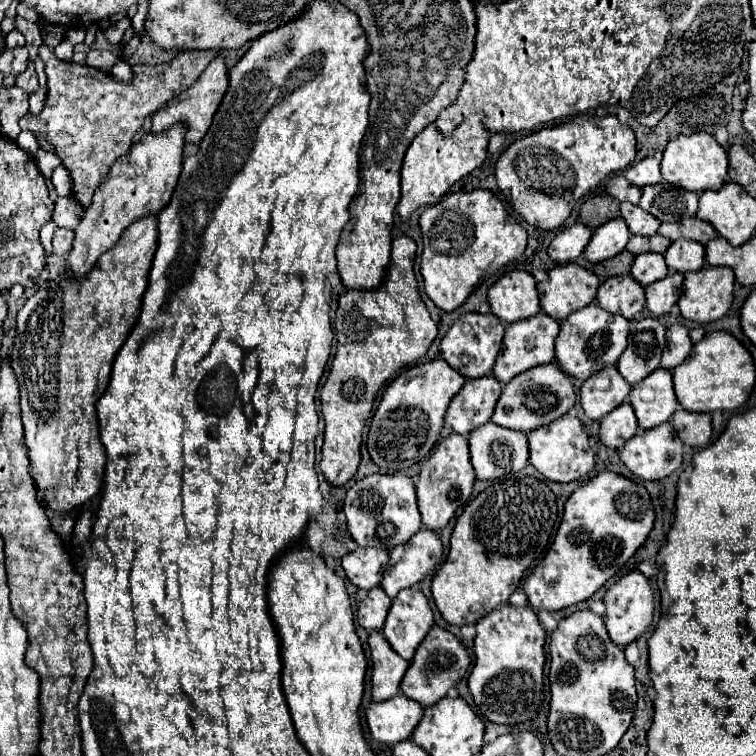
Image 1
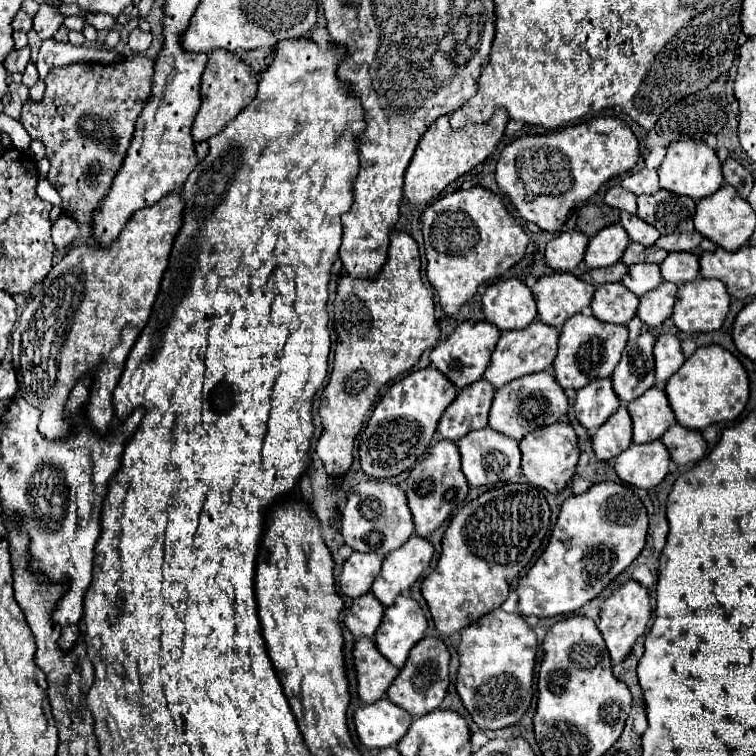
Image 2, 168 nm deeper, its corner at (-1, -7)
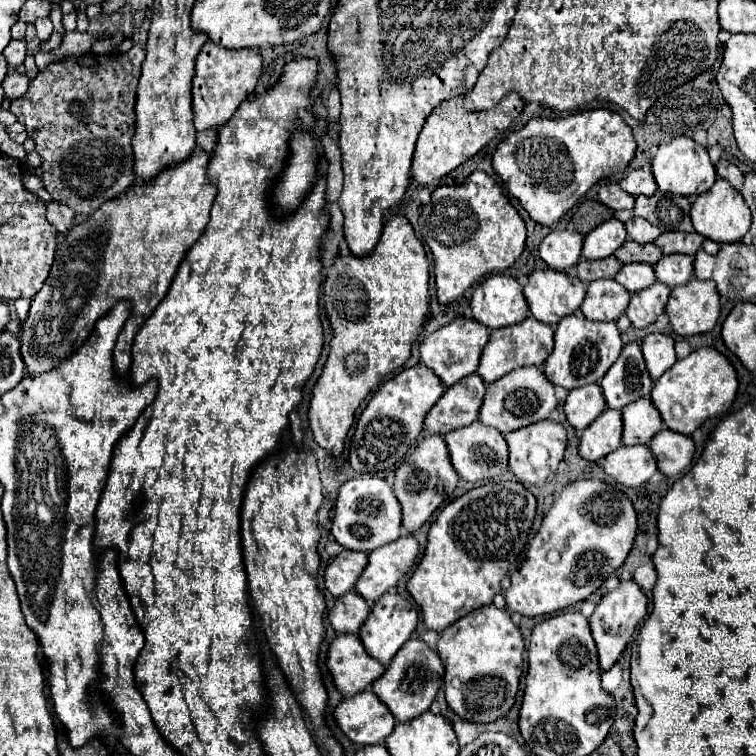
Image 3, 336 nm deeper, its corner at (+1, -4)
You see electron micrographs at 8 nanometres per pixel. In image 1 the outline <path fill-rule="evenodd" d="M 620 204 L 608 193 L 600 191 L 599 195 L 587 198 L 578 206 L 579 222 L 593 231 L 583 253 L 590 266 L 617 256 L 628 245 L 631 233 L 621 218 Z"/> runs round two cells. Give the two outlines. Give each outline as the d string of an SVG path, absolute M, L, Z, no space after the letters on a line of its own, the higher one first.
M600 191L599 195L587 198L584 203L579 204L578 220L590 230L596 230L598 226L606 224L609 220L621 217L620 204L621 202L608 193Z
M623 218L609 220L593 230L593 236L583 253L585 261L593 266L617 256L626 249L630 237L630 230Z

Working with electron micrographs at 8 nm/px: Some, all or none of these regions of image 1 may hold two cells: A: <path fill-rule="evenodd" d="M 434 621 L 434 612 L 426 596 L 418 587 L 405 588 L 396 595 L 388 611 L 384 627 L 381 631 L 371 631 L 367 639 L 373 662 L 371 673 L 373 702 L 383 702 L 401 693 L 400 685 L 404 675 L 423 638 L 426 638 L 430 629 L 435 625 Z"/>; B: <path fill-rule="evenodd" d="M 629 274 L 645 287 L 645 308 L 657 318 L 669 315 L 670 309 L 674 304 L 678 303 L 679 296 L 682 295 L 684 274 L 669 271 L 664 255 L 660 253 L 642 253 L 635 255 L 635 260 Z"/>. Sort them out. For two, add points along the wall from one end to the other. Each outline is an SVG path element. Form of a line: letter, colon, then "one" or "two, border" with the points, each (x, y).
A: two, border (381, 630), (389, 645), (409, 663)
B: two, border (669, 271), (660, 279), (644, 286)

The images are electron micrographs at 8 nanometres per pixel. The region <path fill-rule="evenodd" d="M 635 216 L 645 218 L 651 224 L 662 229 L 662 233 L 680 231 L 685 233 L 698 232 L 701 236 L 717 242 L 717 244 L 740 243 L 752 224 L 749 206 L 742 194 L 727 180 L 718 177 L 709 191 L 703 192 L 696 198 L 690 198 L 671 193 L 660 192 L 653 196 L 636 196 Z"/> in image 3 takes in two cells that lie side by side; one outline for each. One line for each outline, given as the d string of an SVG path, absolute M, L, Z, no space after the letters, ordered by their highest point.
M720 177L709 191L693 198L689 214L696 232L714 240L717 244L740 243L752 224L749 206L745 203L740 191Z
M659 189L653 196L636 196L633 214L645 218L651 224L662 229L662 233L680 231L693 233L689 212L691 211L692 198L660 192Z

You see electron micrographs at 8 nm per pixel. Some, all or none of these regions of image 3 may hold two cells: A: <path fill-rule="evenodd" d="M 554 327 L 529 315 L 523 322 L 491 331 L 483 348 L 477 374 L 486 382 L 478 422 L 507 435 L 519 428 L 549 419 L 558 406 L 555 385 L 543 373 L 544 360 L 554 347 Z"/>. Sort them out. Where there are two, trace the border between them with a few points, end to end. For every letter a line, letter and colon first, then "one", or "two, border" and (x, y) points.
A: two, border (541, 367), (537, 365), (517, 367), (486, 385)

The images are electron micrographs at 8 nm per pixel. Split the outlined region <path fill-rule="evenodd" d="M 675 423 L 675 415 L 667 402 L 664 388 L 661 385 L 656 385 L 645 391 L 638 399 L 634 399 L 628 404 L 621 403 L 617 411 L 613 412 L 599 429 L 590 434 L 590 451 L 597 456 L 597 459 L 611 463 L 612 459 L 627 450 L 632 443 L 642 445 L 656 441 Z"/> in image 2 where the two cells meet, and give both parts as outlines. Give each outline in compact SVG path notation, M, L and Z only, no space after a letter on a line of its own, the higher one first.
M656 385L626 404L632 420L632 443L642 445L660 439L676 423L663 386Z
M620 404L617 411L596 429L591 437L590 451L597 459L612 462L612 459L632 445L633 426L626 404Z

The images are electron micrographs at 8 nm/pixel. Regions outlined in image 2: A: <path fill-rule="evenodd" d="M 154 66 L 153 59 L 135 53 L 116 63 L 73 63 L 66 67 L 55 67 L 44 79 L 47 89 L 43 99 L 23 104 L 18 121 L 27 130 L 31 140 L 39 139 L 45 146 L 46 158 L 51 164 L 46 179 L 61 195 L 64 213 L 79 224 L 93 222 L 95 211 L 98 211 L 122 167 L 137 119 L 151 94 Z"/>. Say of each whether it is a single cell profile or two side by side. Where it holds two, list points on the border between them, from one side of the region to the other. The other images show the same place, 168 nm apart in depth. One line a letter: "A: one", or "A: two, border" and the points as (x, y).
A: one

